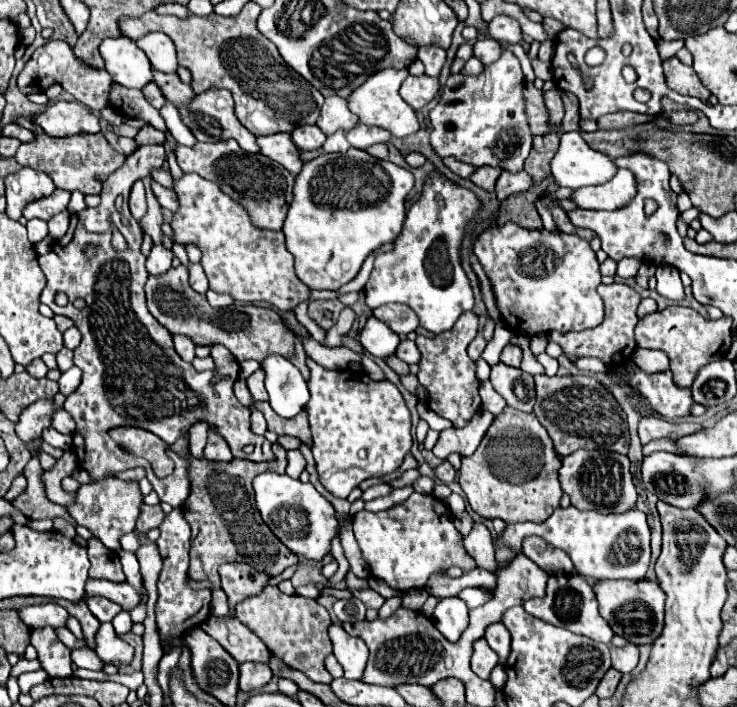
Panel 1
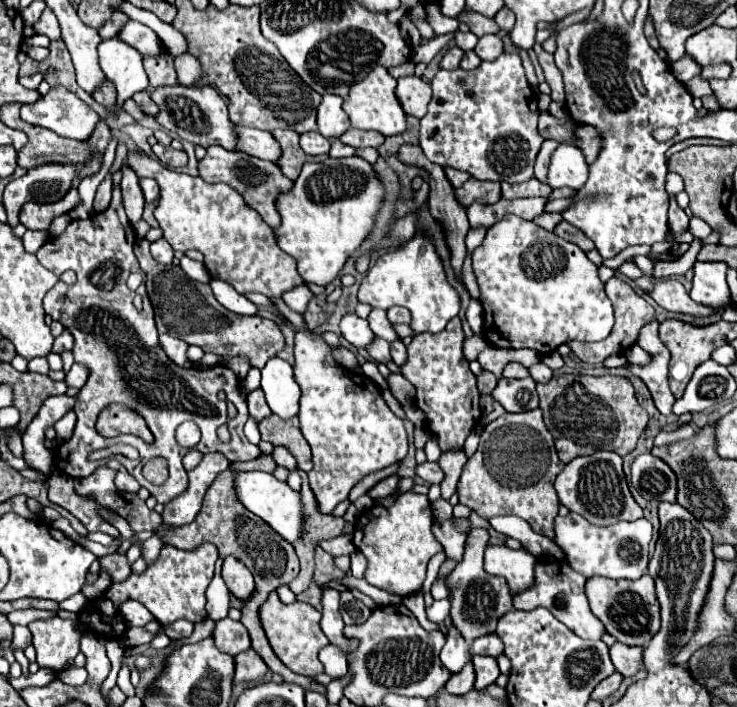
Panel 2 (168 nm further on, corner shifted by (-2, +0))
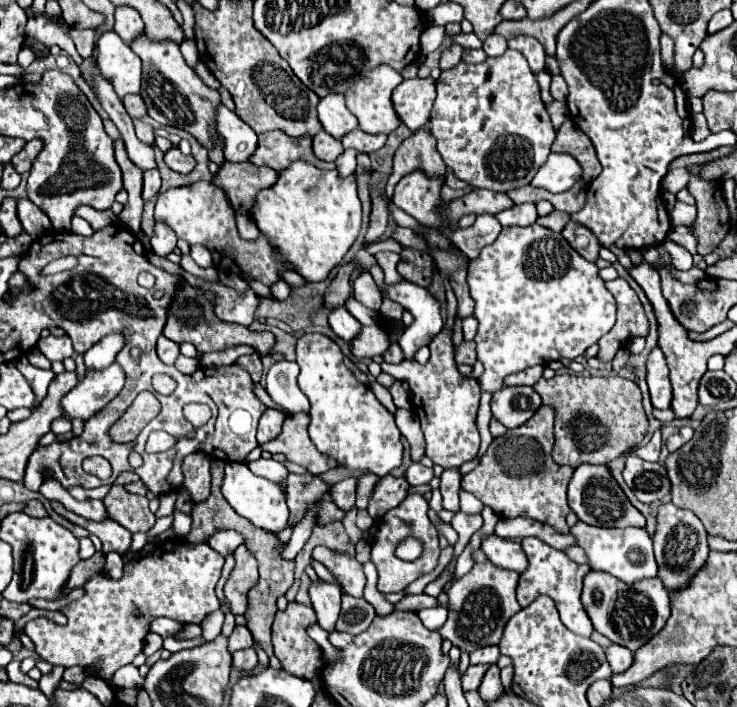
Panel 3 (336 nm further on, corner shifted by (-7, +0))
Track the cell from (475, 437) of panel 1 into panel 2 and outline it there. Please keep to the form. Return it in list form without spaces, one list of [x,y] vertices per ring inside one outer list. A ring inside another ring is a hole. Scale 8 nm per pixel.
[[[458,451],[458,453],[442,453],[438,465],[440,469],[444,471],[444,479],[440,483],[442,487],[442,497],[444,499],[450,499],[454,491],[456,491],[456,483],[458,483],[458,477],[460,477],[460,471],[466,463],[466,455],[464,451]]]

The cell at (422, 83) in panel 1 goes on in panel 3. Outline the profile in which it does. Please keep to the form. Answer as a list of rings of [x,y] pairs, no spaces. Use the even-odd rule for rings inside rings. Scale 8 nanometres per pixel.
[[[405,79],[393,91],[393,105],[399,119],[411,129],[417,131],[429,121],[429,113],[435,101],[435,81],[427,79]]]

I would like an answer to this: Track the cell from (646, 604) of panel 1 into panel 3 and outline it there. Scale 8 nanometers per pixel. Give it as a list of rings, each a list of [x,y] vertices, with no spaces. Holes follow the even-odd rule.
[[[589,571],[585,575],[581,601],[589,619],[593,621],[595,631],[603,633],[613,643],[623,645],[631,651],[637,651],[665,627],[671,603],[669,593],[665,591],[663,583],[657,577],[627,585],[603,571]]]

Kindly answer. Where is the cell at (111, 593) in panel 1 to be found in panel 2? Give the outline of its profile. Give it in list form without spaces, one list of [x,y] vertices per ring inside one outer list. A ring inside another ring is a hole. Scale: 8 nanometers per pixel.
[[[126,601],[126,603],[122,603],[120,613],[124,615],[128,625],[136,625],[136,627],[144,627],[146,623],[154,621],[150,611],[142,603],[138,603],[138,601]]]

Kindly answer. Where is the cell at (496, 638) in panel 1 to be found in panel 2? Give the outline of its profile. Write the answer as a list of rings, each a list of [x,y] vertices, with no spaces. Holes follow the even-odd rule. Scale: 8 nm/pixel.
[[[486,635],[486,637],[480,637],[472,643],[472,649],[470,649],[470,655],[490,655],[490,657],[498,657],[502,655],[502,641],[496,637],[496,635]]]

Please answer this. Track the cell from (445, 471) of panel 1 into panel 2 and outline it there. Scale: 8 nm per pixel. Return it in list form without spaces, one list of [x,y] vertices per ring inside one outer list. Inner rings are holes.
[[[422,463],[416,467],[416,475],[424,479],[426,483],[440,483],[442,481],[442,469],[438,463]]]

